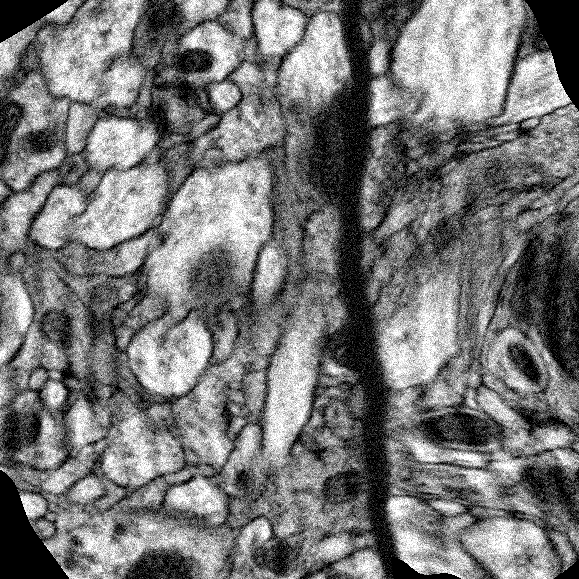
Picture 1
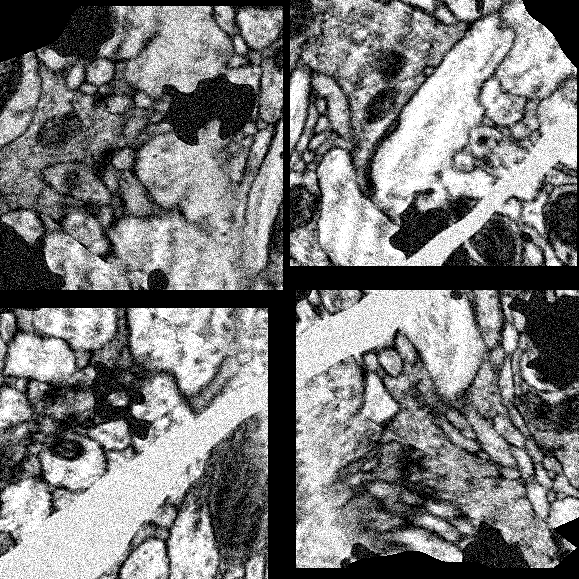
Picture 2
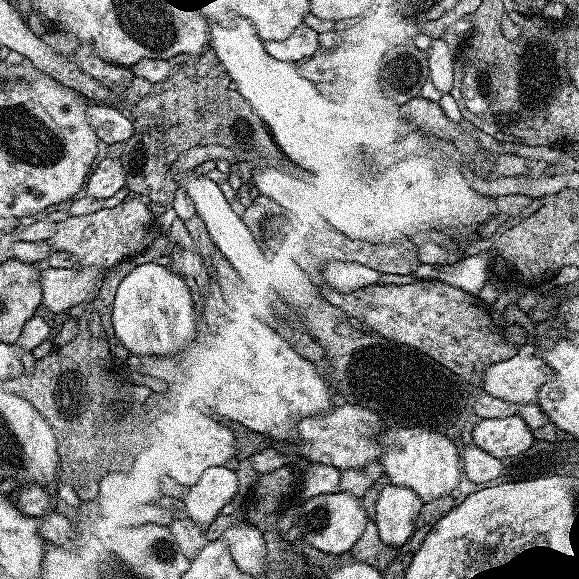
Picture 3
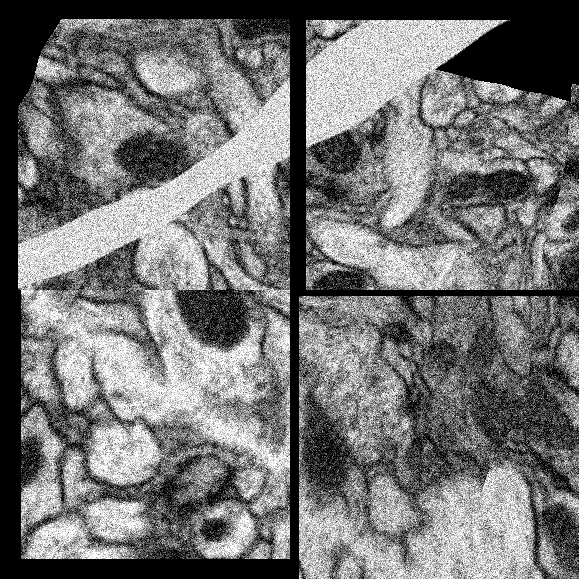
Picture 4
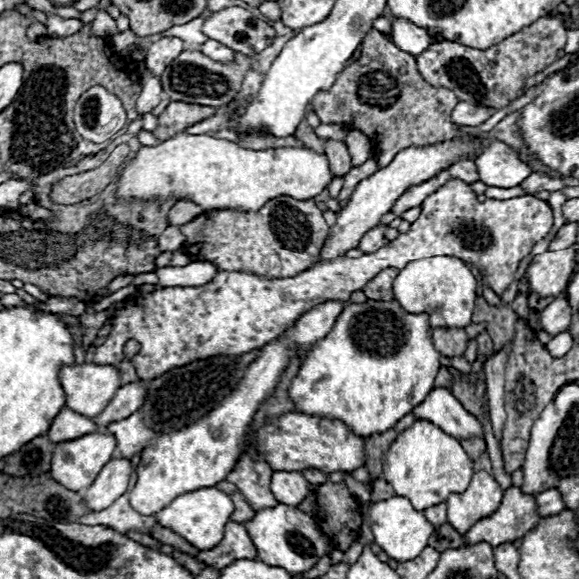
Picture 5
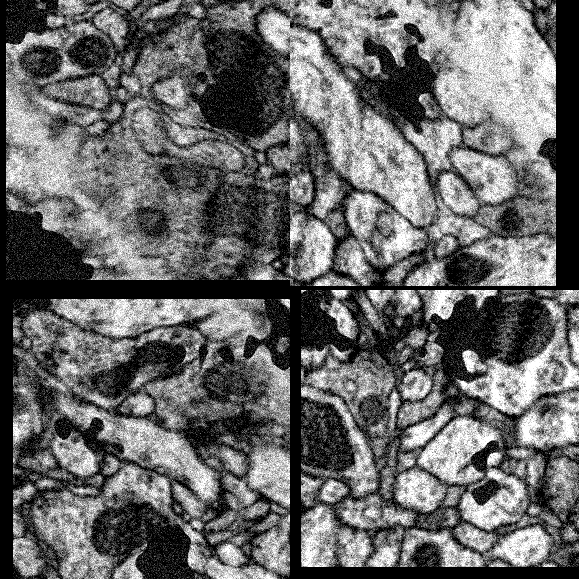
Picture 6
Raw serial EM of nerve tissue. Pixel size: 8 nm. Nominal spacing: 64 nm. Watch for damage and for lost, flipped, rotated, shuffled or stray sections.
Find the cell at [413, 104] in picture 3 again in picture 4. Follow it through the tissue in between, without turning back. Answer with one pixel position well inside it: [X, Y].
[491, 221]

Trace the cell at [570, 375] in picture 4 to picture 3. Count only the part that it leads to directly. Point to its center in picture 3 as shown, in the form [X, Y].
[507, 166]

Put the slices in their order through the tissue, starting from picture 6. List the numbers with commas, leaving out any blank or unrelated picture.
6, 4, 5, 1, 2, 3

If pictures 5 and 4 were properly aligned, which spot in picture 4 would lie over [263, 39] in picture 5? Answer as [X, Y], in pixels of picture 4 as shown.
[457, 142]

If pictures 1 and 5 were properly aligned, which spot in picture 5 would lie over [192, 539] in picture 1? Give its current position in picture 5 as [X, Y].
[525, 141]

